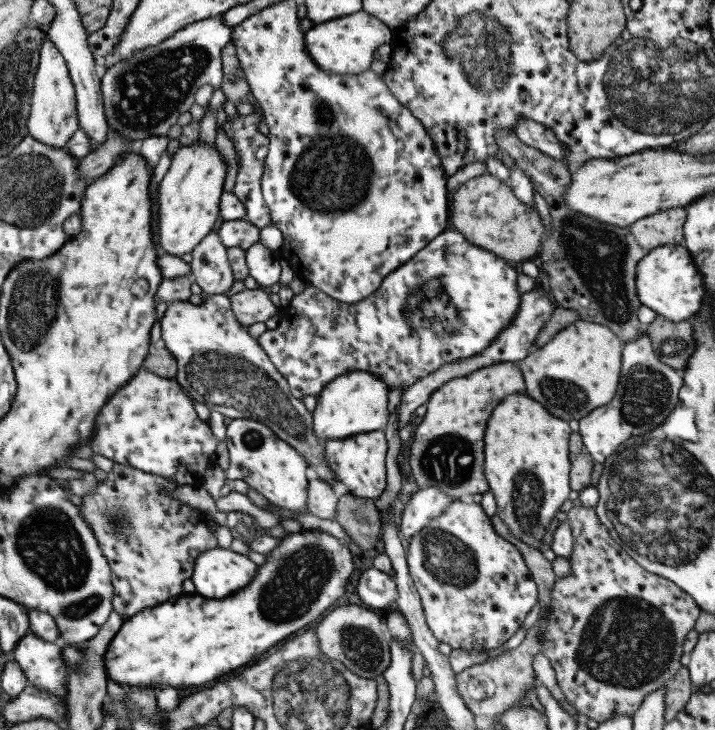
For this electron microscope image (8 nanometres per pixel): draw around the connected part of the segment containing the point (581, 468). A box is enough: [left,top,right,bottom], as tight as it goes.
[568,432,595,491]

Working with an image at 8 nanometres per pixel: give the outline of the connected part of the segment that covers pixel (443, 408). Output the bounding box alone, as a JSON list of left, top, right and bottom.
[409,362,524,501]

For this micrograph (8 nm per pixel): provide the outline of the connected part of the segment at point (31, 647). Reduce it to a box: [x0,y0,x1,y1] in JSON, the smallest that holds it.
[9,632,68,699]

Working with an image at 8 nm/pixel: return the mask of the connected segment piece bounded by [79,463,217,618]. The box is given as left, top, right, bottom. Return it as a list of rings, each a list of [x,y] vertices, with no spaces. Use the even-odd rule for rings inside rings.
[[[114,463],[112,470],[107,472],[107,478],[102,482],[97,481],[95,490],[89,496],[81,498],[79,516],[91,530],[109,565],[112,586],[111,608],[125,618],[143,609],[157,606],[168,598],[181,596],[182,582],[190,580],[195,559],[202,552],[217,547],[214,533],[207,529],[204,513],[181,504],[179,500],[163,492],[171,493],[177,486],[173,480],[165,480]]]

